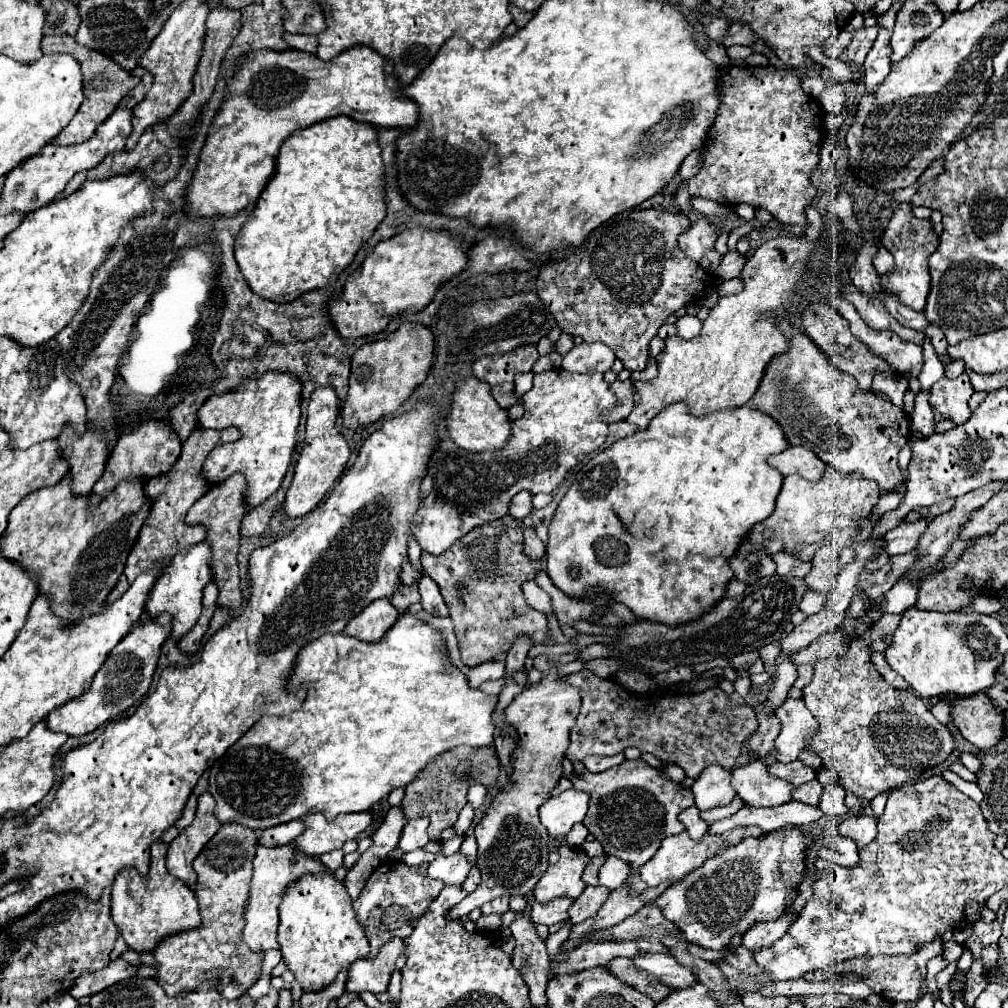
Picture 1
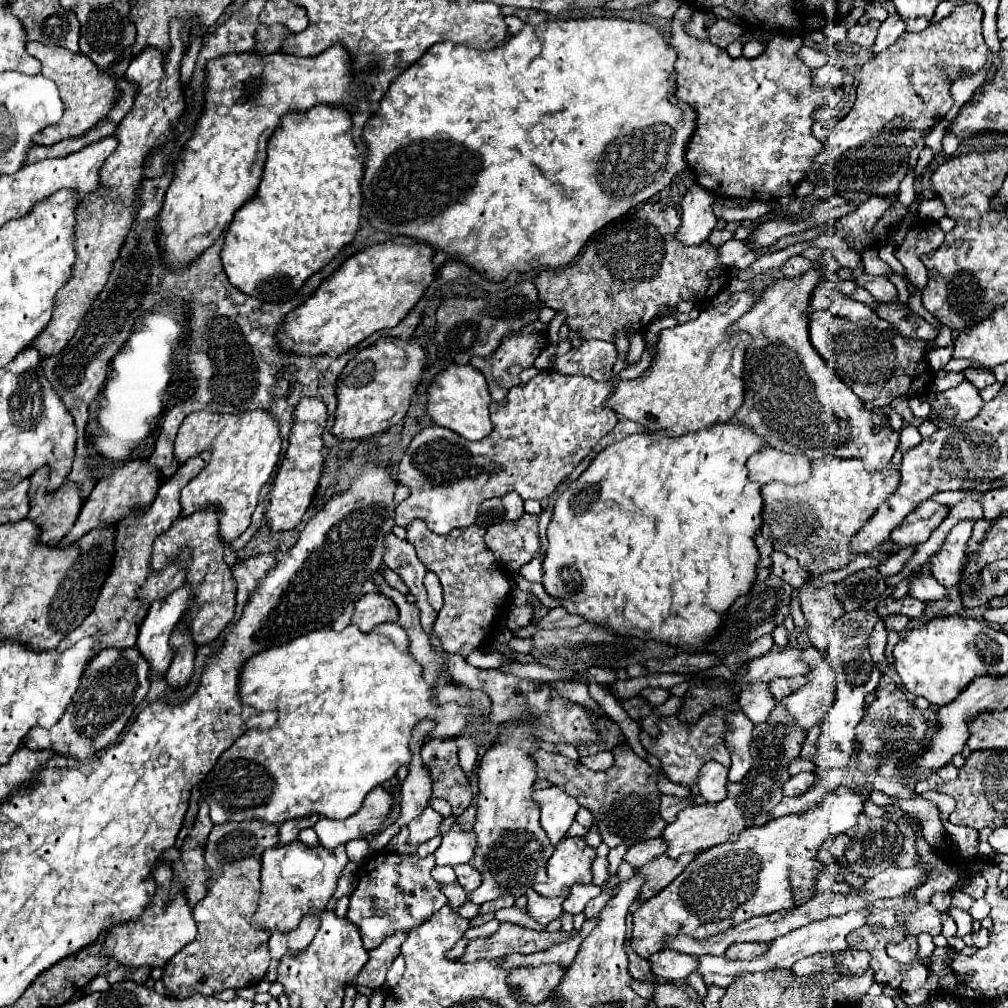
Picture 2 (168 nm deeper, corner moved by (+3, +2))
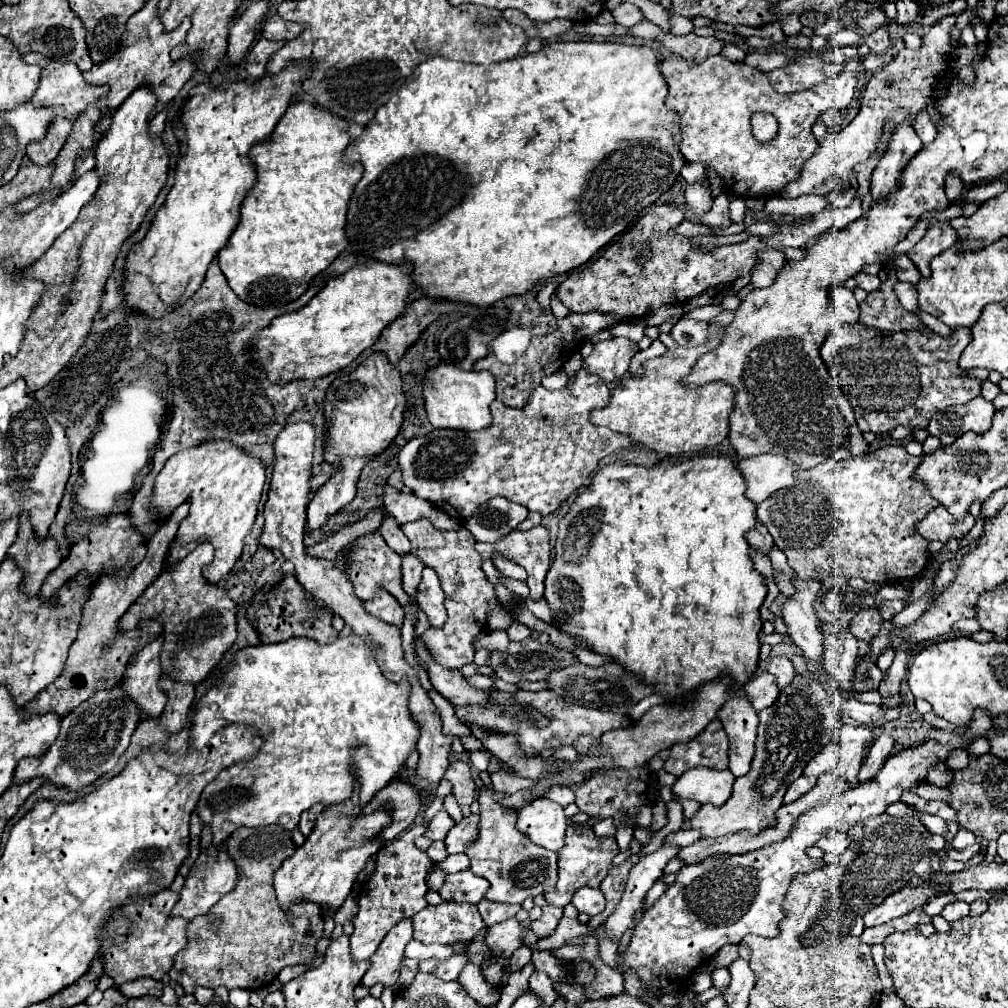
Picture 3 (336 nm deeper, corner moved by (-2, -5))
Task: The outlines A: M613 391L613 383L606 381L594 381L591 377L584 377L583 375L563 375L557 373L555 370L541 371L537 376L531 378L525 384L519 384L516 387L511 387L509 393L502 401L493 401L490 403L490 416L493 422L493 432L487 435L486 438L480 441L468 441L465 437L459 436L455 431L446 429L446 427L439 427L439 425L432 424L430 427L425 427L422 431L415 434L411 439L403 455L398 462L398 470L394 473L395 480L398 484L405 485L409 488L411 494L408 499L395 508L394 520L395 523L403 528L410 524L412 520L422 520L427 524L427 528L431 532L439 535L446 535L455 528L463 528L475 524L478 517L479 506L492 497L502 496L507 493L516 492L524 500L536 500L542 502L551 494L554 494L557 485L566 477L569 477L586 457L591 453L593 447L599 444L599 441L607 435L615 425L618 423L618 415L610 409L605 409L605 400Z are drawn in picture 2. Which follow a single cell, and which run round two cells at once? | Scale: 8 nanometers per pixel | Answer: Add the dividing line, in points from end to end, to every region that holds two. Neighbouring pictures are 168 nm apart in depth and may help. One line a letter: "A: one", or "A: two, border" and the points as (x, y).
A: one

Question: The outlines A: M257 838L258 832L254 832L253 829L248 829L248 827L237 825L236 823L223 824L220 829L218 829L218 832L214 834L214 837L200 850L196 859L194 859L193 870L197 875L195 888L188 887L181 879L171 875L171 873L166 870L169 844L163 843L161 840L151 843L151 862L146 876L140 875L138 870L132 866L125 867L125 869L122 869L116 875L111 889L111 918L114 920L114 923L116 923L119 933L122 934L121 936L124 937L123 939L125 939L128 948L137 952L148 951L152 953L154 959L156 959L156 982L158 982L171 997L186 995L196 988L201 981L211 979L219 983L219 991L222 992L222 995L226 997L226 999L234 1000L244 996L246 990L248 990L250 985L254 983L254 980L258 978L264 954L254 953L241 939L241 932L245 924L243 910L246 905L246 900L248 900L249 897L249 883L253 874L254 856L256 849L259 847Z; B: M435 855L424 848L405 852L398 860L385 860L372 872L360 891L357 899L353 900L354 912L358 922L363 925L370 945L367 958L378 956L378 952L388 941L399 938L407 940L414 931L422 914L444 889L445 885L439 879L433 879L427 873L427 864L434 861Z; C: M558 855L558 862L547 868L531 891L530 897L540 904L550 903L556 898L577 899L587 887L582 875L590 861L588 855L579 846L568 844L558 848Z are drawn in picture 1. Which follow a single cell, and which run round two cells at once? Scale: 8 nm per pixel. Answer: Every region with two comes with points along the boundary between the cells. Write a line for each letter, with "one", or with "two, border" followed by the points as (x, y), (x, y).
A: two, border (193, 888), (192, 892), (198, 905), (200, 923), (192, 929), (170, 933), (151, 952)
B: two, border (396, 860), (410, 866), (426, 864)
C: one

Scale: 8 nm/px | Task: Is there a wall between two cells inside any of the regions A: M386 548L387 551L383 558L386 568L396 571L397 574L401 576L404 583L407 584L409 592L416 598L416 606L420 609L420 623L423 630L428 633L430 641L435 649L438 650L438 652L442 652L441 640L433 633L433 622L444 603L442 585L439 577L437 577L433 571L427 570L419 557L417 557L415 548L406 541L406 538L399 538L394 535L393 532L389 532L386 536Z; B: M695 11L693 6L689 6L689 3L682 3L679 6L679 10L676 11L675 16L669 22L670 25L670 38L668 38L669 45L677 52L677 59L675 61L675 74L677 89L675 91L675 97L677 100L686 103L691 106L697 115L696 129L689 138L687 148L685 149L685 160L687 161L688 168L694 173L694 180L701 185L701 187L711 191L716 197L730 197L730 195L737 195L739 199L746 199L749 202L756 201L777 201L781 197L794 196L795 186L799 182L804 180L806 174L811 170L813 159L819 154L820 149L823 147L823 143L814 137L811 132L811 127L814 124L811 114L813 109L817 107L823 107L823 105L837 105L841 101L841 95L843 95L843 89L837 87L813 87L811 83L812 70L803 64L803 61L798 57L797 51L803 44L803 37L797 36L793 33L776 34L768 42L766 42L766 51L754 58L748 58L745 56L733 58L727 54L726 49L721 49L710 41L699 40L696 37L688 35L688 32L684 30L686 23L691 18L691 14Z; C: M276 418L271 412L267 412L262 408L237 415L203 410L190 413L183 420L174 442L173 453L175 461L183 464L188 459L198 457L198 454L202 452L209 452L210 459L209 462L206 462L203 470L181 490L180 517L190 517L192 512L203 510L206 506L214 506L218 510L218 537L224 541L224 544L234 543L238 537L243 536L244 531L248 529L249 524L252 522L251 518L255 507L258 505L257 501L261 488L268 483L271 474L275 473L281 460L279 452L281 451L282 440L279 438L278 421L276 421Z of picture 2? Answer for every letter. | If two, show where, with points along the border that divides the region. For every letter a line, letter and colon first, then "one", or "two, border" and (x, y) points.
A: two, border (427, 570), (423, 577), (426, 599), (437, 612)
B: one
C: one

